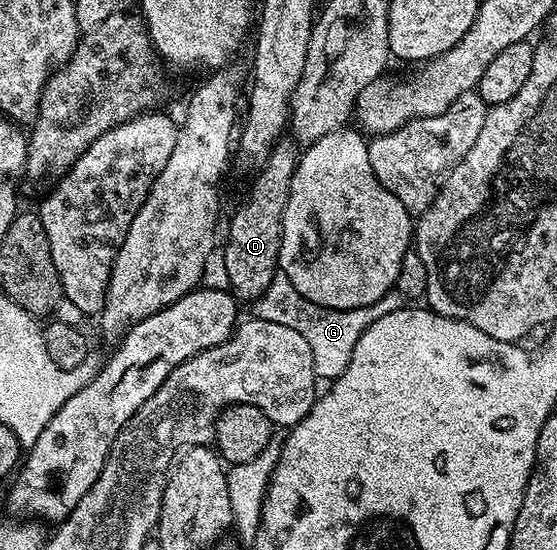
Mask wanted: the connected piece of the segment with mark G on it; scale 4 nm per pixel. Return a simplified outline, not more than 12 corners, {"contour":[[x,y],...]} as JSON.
{"contour":[[278,274],[251,305],[298,330],[316,375],[346,370],[358,338],[401,306],[395,290],[365,308],[318,306]]}

